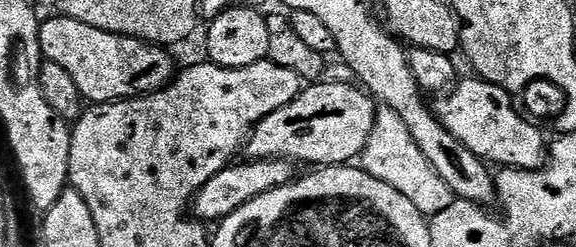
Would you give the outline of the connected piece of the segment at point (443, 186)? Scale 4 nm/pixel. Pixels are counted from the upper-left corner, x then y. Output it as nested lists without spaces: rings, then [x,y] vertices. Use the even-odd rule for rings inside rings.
[[[383,106],[376,111],[373,134],[369,134],[369,142],[361,157],[361,167],[373,178],[381,178],[381,182],[405,194],[405,198],[409,198],[409,202],[413,202],[413,206],[417,206],[417,210],[425,217],[442,217],[450,213],[451,204],[457,199],[445,178],[441,178],[429,158],[421,154],[413,134],[409,134],[409,126],[405,126],[405,122],[391,108]]]

